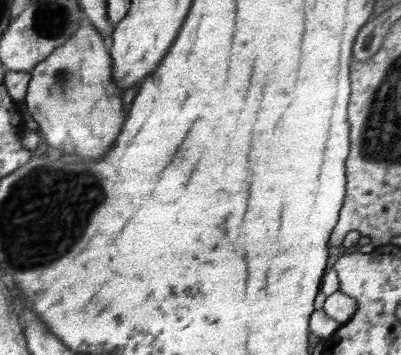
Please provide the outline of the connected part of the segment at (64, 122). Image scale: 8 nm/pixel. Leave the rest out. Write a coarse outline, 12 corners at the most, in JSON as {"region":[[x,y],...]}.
{"region":[[88,21],[30,71],[26,107],[64,155],[97,161],[123,90]]}

